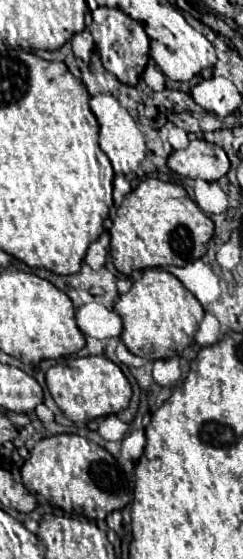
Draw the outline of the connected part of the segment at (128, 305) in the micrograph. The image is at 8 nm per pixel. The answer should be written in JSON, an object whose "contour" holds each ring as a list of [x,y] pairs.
{"contour":[[[146,268],[132,290],[118,296],[114,312],[120,314],[124,330],[120,340],[126,348],[146,360],[176,358],[194,342],[194,334],[204,318],[202,304],[184,288],[184,284],[162,268]]]}

